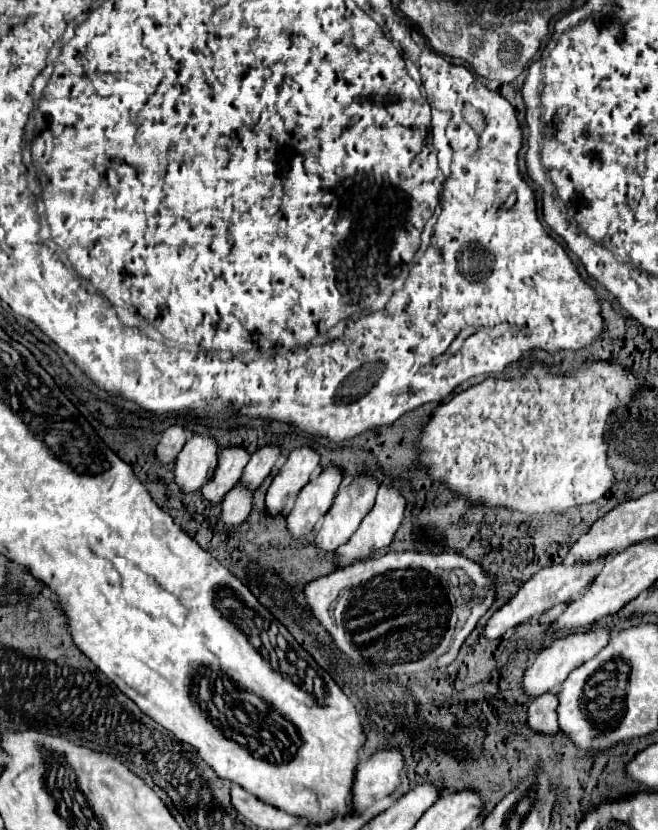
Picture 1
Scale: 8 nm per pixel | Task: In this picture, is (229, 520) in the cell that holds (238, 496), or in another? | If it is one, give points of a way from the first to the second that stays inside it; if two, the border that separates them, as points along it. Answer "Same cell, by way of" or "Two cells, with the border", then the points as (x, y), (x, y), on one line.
Same cell, by way of (232, 517)

